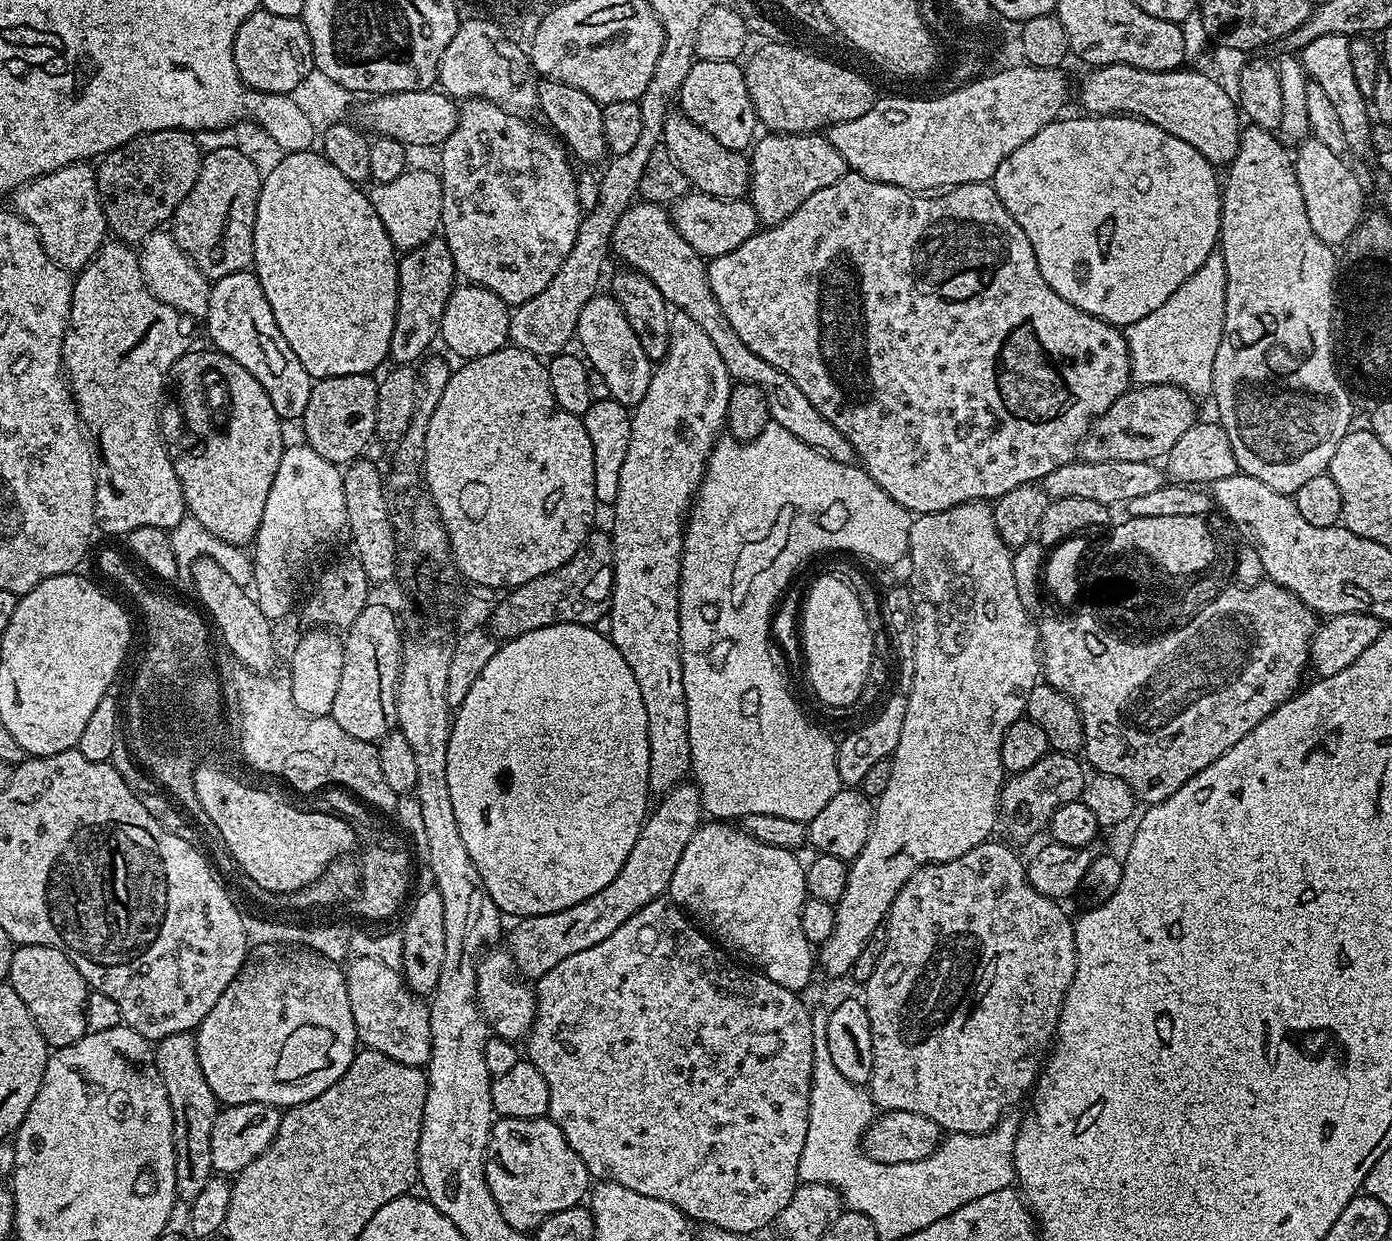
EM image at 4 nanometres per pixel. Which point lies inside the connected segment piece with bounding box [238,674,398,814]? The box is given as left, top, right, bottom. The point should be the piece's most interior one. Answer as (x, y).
(310, 753)

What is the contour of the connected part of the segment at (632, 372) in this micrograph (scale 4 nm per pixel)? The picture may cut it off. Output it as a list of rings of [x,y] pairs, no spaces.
[[[598,294],[583,307],[576,327],[576,340],[578,344],[580,342],[583,350],[581,350],[581,353],[589,367],[600,373],[602,378],[605,379],[611,399],[616,400],[620,405],[634,408],[646,396],[647,387],[650,386],[650,378],[654,371],[654,364],[645,350],[642,349],[640,336],[634,334],[633,327],[630,326],[629,320],[626,319],[623,310],[613,297]]]

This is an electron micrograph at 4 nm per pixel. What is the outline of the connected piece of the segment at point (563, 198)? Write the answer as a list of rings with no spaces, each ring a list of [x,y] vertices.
[[[465,99],[458,112],[458,123],[455,130],[450,134],[450,138],[444,140],[439,149],[441,152],[438,175],[442,188],[440,228],[442,229],[442,239],[450,246],[450,254],[454,258],[456,271],[465,281],[493,291],[509,306],[526,302],[530,298],[534,298],[534,294],[542,294],[542,290],[546,290],[546,286],[550,286],[550,278],[554,278],[554,274],[558,274],[558,266],[562,266],[562,262],[566,262],[566,254],[570,254],[570,246],[574,246],[574,238],[578,238],[582,219],[582,211],[580,212],[582,197],[577,188],[577,173],[572,172],[573,161],[570,159],[568,149],[547,127],[539,128],[530,121],[532,120],[523,116],[512,116],[492,101]]]

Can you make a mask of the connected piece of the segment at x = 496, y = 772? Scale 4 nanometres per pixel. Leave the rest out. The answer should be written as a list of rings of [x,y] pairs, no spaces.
[[[555,624],[503,641],[494,658],[486,662],[482,674],[474,678],[474,686],[470,686],[452,717],[452,733],[446,750],[446,783],[450,785],[454,818],[462,833],[462,842],[474,866],[478,866],[478,874],[482,874],[482,882],[486,882],[486,890],[490,890],[490,898],[494,898],[505,917],[554,914],[578,906],[578,902],[586,902],[586,898],[598,894],[598,890],[606,890],[606,886],[618,878],[618,870],[626,866],[626,858],[630,858],[630,850],[634,850],[634,842],[638,842],[638,834],[648,819],[650,742],[646,706],[642,706],[642,694],[638,691],[638,682],[634,682],[634,674],[630,674],[630,666],[626,666],[626,658],[618,654],[603,631],[596,631],[600,630],[587,624]]]

